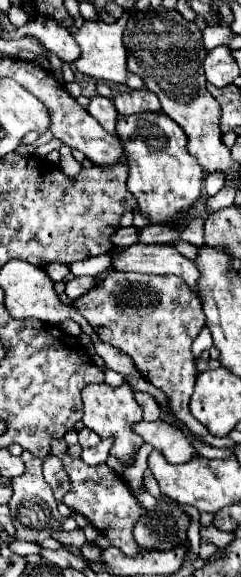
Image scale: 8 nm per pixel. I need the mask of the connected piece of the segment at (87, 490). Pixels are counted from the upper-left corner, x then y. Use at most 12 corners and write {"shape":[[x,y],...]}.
{"shape":[[65,455],[69,509],[85,515],[125,555],[141,547],[133,525],[143,509],[107,465]]}

